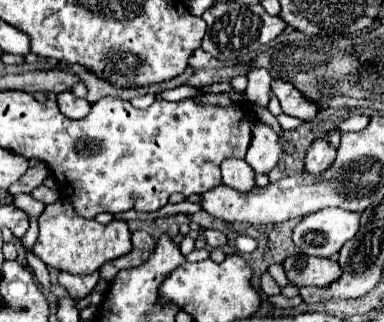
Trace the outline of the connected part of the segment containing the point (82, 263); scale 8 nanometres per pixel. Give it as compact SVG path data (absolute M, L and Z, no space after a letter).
M65 200L47 206L39 218L39 238L35 242L33 254L41 258L47 266L57 268L61 272L93 274L105 262L111 262L129 252L131 252L131 232L127 228L127 222L123 220L113 220L107 226L95 220L85 220L77 216L73 208L67 206Z

